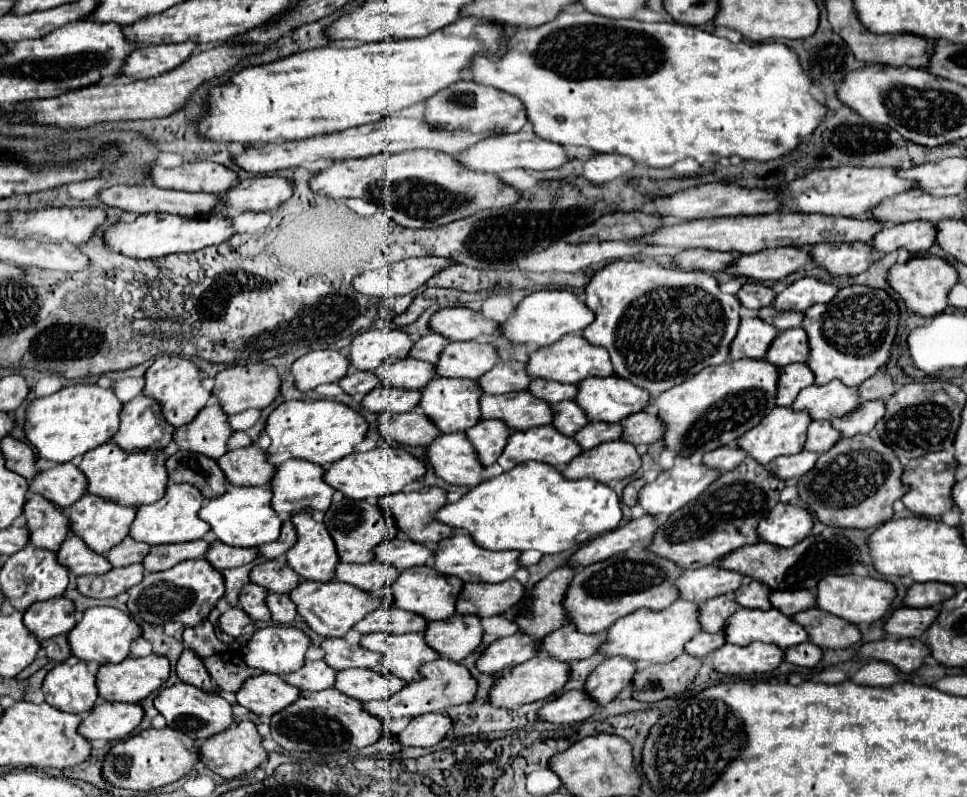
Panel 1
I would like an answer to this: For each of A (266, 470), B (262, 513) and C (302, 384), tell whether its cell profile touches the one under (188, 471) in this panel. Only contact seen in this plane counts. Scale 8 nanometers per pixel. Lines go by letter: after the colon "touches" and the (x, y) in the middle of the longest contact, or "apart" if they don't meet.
A: touches (223, 472)
B: touches (219, 495)
C: apart

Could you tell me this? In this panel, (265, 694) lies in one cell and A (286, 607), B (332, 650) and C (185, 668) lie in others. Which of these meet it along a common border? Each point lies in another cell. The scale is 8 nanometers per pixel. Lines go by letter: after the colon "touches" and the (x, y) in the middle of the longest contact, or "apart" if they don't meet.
A: apart
B: apart
C: apart

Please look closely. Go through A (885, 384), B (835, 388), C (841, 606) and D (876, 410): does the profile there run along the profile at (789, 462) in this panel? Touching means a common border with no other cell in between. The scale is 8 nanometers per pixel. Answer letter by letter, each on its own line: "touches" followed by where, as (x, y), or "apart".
A: apart
B: apart
C: apart
D: apart

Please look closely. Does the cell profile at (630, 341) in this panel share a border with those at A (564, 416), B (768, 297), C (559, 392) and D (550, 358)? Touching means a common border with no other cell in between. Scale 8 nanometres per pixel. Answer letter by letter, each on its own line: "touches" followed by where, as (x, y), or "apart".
A: apart
B: touches (739, 300)
C: apart
D: touches (603, 347)

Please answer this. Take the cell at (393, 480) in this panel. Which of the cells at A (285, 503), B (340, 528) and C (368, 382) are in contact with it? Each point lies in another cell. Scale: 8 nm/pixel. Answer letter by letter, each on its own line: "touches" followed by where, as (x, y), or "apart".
A: touches (326, 481)
B: touches (355, 499)
C: apart

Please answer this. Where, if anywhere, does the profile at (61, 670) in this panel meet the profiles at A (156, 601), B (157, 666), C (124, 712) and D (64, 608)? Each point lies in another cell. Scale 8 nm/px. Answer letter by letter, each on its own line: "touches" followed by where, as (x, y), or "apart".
A: apart
B: touches (97, 687)
C: touches (91, 708)
D: apart

